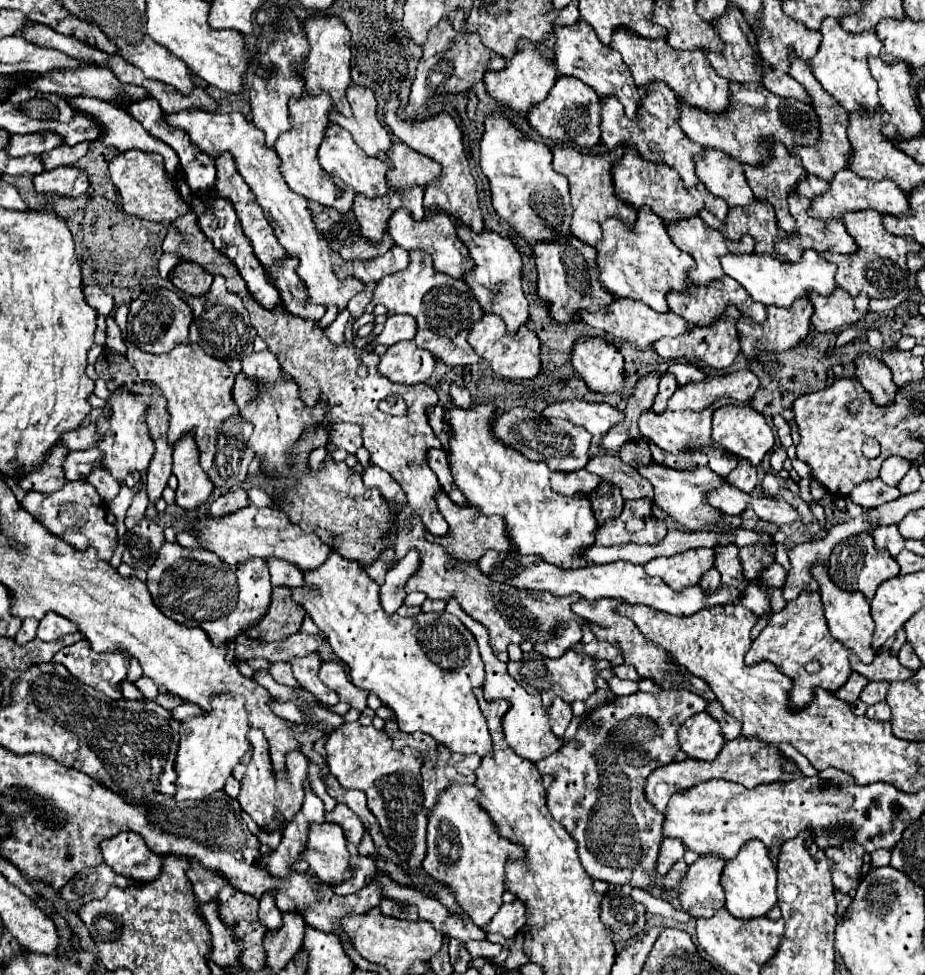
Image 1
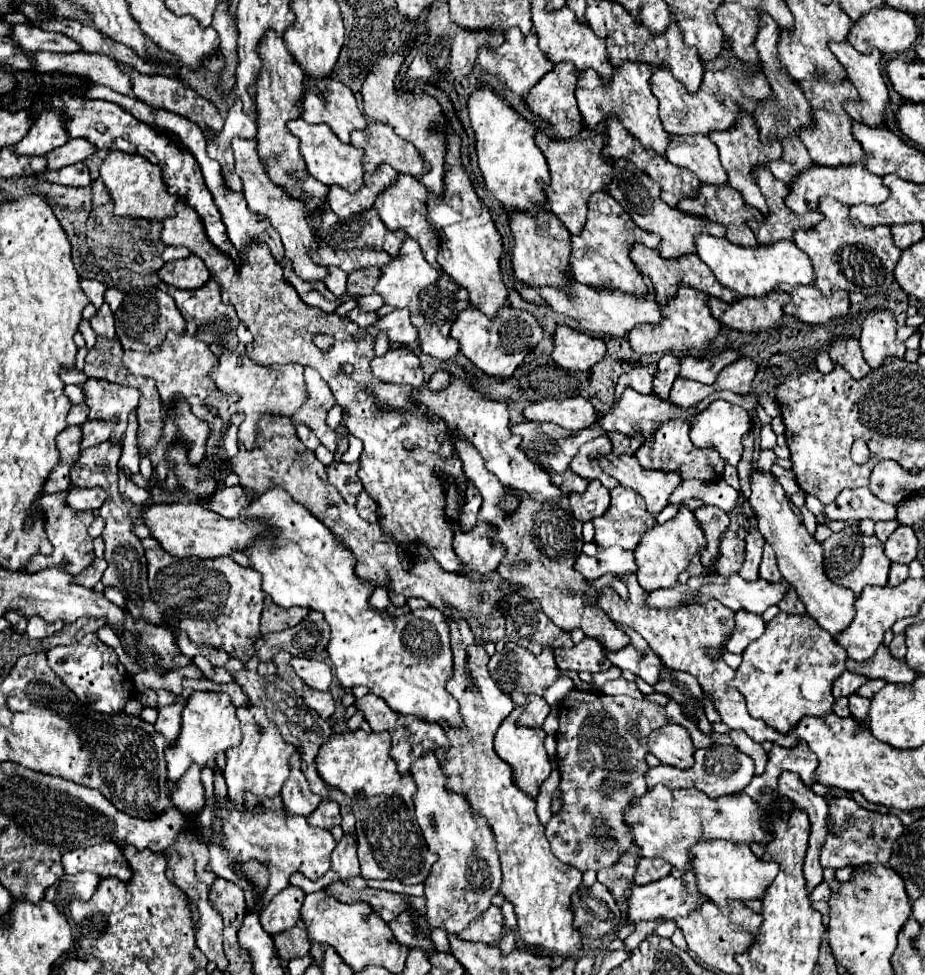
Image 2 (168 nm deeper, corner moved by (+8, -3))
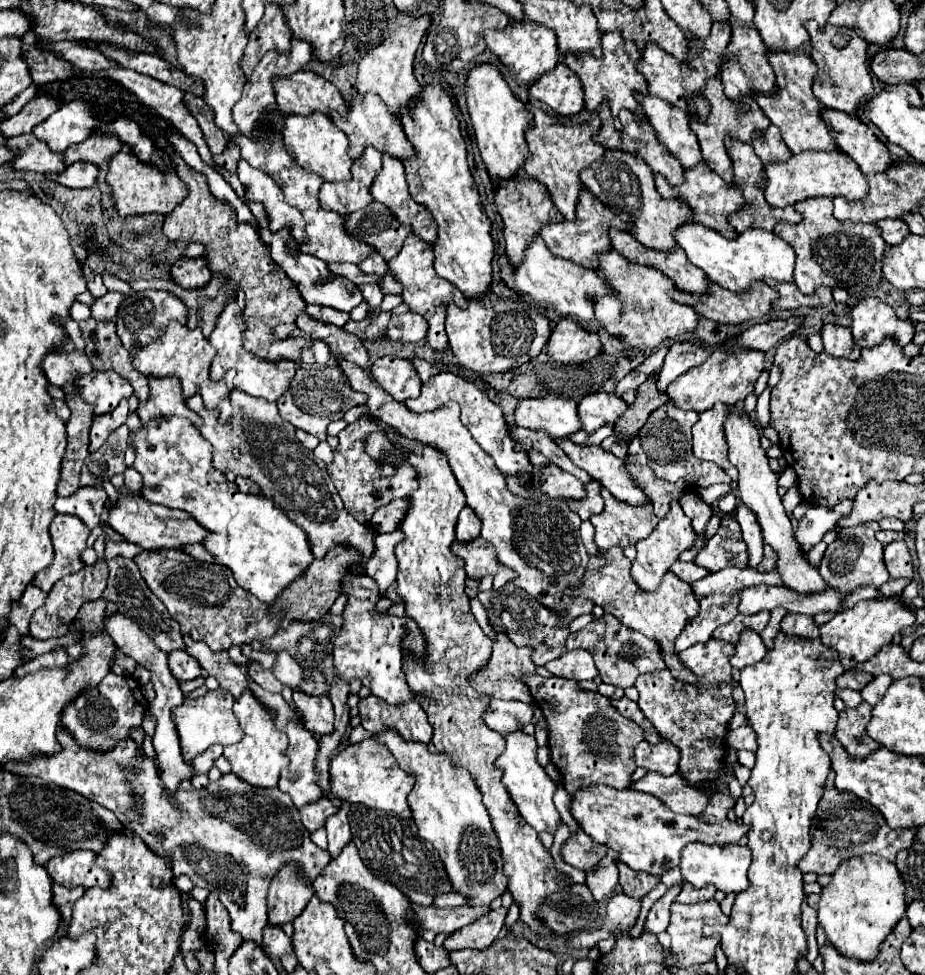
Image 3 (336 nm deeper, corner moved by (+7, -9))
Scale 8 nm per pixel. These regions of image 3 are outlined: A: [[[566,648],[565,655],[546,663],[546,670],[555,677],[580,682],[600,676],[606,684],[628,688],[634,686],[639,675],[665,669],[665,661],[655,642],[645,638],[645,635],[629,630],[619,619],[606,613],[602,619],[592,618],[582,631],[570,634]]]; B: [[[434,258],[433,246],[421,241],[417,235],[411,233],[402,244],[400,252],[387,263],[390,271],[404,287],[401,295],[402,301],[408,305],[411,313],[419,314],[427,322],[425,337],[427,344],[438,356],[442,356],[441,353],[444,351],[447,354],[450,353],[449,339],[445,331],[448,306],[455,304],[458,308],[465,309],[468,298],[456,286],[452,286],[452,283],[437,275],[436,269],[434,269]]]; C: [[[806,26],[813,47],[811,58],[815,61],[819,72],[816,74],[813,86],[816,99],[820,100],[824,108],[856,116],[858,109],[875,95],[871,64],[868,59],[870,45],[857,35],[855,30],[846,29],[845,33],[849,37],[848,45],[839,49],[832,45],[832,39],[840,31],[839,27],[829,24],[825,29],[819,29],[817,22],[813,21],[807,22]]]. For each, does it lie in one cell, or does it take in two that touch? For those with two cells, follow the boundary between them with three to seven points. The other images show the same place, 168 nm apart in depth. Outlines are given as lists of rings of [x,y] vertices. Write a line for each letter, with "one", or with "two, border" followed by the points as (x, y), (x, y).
A: two, border (567, 650), (575, 648), (587, 650), (591, 654), (600, 675)
B: one
C: one

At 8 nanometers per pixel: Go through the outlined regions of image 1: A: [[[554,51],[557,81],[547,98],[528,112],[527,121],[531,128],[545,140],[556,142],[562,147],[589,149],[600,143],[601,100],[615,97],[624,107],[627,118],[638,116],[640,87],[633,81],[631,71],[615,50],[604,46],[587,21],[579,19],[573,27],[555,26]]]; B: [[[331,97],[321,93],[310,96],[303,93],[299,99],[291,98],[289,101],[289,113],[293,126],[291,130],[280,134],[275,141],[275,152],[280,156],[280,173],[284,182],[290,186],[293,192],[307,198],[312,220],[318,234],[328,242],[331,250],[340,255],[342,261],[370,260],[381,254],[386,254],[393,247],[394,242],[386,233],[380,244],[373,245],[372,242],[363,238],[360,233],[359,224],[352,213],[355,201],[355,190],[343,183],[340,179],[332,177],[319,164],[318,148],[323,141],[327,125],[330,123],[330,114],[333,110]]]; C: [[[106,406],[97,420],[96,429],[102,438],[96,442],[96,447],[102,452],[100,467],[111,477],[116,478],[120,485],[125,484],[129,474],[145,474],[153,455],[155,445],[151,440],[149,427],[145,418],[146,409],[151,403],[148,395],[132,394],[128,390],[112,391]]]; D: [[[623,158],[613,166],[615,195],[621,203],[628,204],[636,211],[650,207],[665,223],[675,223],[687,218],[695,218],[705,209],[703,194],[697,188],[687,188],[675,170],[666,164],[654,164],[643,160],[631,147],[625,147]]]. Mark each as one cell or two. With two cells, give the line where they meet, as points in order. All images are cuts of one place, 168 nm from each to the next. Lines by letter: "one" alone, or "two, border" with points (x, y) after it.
A: two, border (558, 75), (568, 75), (583, 81), (598, 95), (600, 100)
B: two, border (308, 201), (318, 201), (341, 212), (351, 212)
C: one
D: one

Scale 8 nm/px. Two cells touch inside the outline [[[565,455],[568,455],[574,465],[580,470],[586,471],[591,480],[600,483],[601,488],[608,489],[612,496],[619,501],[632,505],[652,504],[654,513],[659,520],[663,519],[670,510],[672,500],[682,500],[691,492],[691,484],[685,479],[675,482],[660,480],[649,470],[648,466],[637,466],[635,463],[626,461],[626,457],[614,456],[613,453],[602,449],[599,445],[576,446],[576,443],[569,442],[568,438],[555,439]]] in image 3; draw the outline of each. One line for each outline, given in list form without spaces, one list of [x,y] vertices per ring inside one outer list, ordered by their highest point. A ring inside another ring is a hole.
[[[568,438],[555,440],[574,465],[586,471],[591,480],[600,483],[601,488],[608,489],[619,501],[632,505],[653,504],[651,496],[630,475],[626,457],[614,456],[599,445],[576,446]]]
[[[626,461],[626,467],[640,488],[651,496],[651,500],[654,501],[652,507],[659,520],[668,514],[672,500],[682,500],[692,490],[691,484],[688,484],[685,479],[675,482],[658,479],[648,466],[637,466],[635,463]]]

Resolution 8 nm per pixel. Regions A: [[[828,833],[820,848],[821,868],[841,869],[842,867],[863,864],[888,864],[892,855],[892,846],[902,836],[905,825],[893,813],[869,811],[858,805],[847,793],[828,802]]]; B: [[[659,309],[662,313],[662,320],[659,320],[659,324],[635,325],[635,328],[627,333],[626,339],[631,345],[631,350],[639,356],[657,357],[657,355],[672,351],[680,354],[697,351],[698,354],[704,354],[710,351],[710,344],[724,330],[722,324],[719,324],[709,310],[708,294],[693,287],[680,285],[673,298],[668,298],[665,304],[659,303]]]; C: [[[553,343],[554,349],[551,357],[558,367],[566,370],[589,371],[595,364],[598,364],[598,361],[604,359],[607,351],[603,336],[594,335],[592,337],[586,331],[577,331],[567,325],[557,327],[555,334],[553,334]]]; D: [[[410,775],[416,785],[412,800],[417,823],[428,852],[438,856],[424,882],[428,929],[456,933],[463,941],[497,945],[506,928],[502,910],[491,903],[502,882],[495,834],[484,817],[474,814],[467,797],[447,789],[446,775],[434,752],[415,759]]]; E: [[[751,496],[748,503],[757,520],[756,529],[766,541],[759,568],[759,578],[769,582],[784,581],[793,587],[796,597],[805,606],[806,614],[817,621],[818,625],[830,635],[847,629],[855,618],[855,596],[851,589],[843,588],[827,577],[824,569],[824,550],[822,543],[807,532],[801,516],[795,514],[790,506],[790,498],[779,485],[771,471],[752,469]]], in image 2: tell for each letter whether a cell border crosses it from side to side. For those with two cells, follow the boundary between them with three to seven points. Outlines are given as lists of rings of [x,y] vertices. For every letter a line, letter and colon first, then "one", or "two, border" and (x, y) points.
A: one
B: one
C: one
D: two, border (491, 904), (475, 918), (458, 934)
E: two, border (766, 544), (772, 548), (776, 566), (783, 580)

